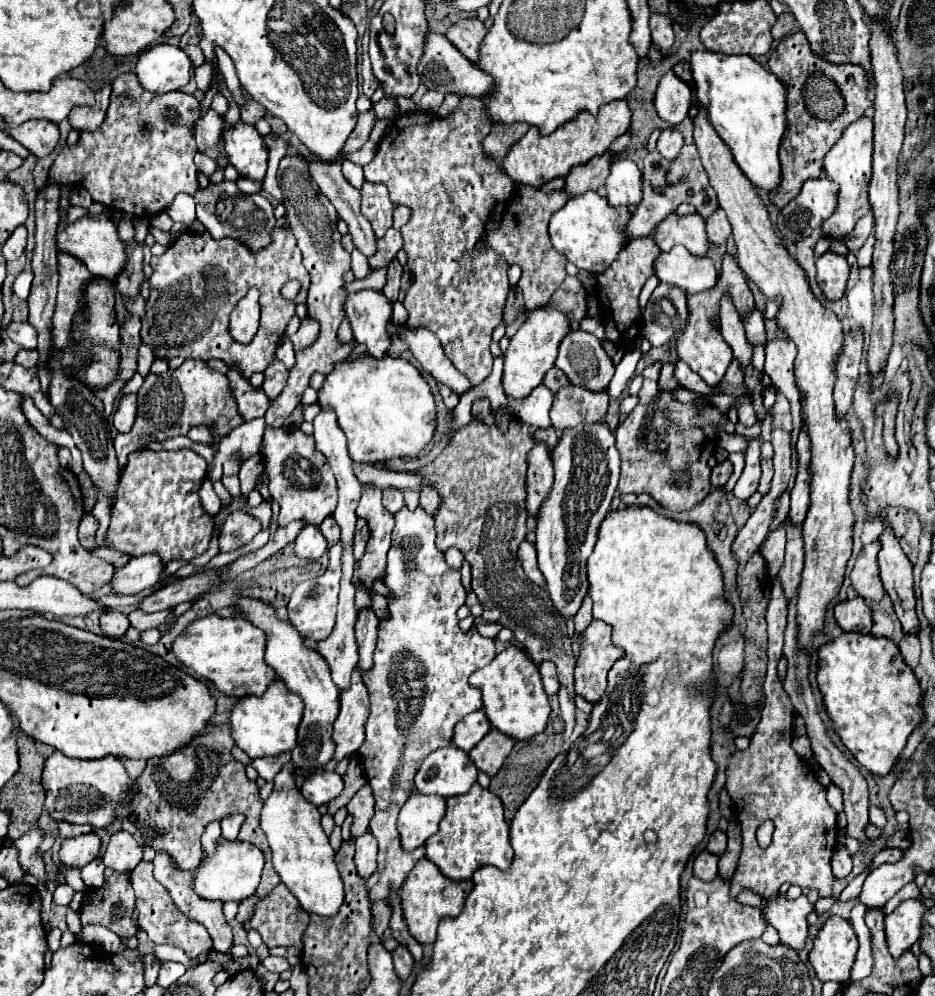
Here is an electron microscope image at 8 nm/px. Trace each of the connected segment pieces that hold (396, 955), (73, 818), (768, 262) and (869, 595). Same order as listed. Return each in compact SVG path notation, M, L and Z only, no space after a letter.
M399 944L391 954L393 954L393 964L395 964L397 976L401 980L405 980L411 974L411 968L413 968L413 956L411 956L411 952L405 946Z
M53 752L43 766L41 786L45 790L45 810L57 822L91 824L93 828L105 828L113 822L115 810L125 804L129 776L119 758L105 756L97 760L77 760L61 752Z
M699 110L697 118L693 120L695 126L695 146L701 154L701 162L709 174L709 182L713 186L713 190L717 192L717 200L719 206L727 212L727 218L731 222L733 228L733 238L737 242L737 262L741 266L741 270L747 274L747 278L751 282L755 282L759 286L759 290L767 296L767 298L775 298L775 296L783 296L783 304L781 310L777 314L777 324L781 326L781 330L785 332L787 338L791 338L797 346L797 358L795 358L795 380L797 380L797 388L799 392L805 396L801 402L801 414L803 414L803 422L805 428L809 432L811 438L811 470L813 470L813 480L811 480L811 508L807 512L805 524L803 524L803 536L805 536L805 568L801 574L801 588L799 588L799 602L797 602L797 622L799 622L799 644L803 648L811 646L811 640L815 636L817 630L823 628L823 618L825 618L825 606L831 602L831 598L837 594L841 582L843 582L843 574L845 574L845 566L847 560L851 556L851 532L853 532L853 512L849 506L849 478L851 478L851 470L853 470L853 448L851 448L851 434L849 430L841 424L841 420L837 420L835 416L835 404L833 404L833 384L835 384L835 374L833 374L833 362L843 346L843 326L841 320L835 316L835 312L827 310L821 306L821 302L813 296L805 272L803 268L789 256L789 252L785 250L783 242L777 238L773 224L769 220L767 208L761 202L761 198L757 196L753 184L745 178L745 174L741 174L741 168L733 162L731 152L725 148L725 142L721 138L717 138L717 132L713 130L705 110Z
M871 542L869 546L863 546L863 552L857 556L857 562L851 572L853 588L867 602L879 602L885 594L879 578L879 564L877 564L879 548L881 548L879 542Z

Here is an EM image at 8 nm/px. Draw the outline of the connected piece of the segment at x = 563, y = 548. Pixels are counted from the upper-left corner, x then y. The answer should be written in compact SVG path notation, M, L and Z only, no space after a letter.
M593 422L585 426L569 428L561 432L557 446L551 450L551 462L555 468L555 482L537 516L537 556L539 570L547 580L547 592L553 606L565 616L573 618L587 594L585 566L597 542L597 530L607 516L613 494L619 482L621 456L615 448L615 434L607 422Z

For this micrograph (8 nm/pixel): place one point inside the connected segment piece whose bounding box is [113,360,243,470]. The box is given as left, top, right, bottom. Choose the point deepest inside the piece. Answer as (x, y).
(194, 395)

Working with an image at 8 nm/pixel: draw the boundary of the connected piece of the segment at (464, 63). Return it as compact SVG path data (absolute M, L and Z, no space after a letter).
M427 32L425 36L425 50L421 56L421 62L417 64L417 74L421 76L421 82L427 86L427 90L437 90L443 94L457 92L461 96L473 96L473 98L485 98L489 94L489 88L493 86L493 78L489 74L483 74L473 62L469 62L443 34Z

